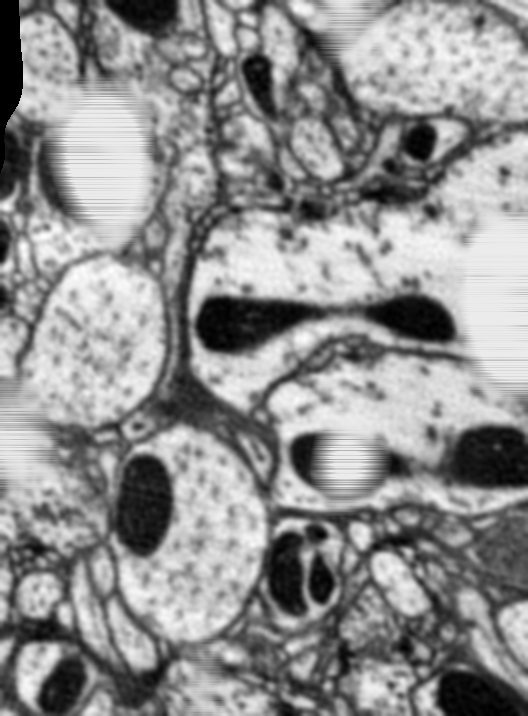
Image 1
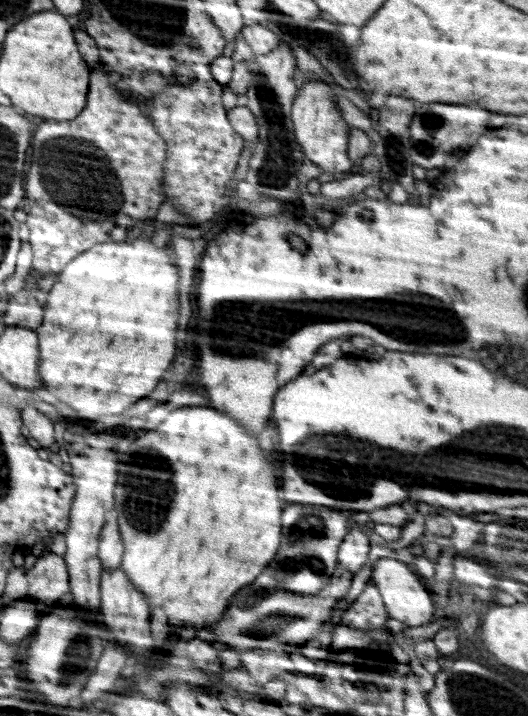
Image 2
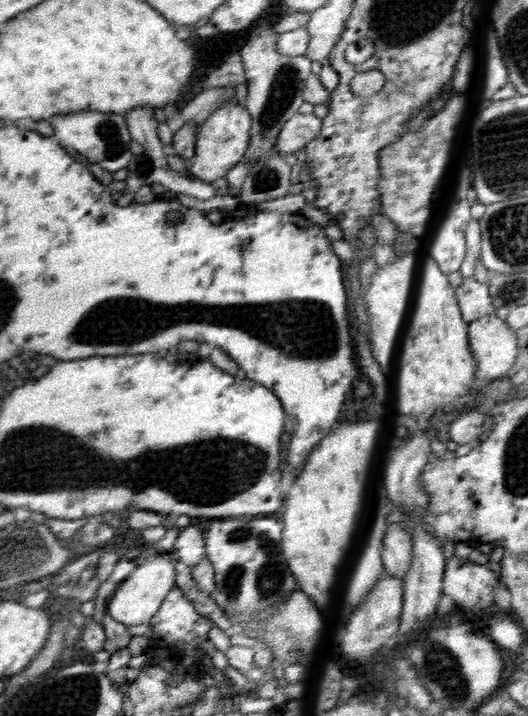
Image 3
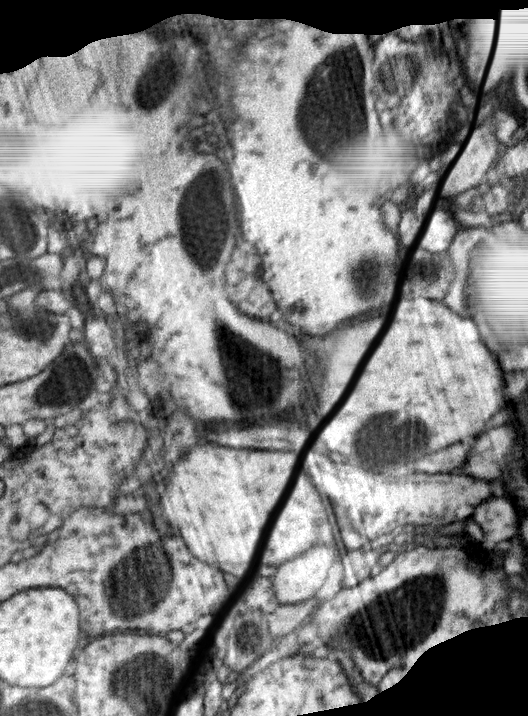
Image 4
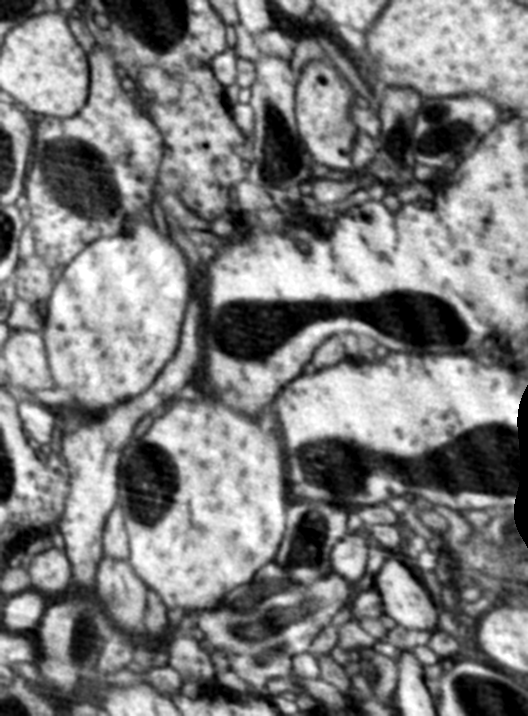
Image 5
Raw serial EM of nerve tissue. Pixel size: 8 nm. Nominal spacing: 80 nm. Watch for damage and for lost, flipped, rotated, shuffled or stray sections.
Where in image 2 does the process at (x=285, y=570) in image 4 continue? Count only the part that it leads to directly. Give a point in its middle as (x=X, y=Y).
(x=16, y=351)

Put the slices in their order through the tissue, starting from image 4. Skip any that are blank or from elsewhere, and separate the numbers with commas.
4, 5, 2, 3, 1

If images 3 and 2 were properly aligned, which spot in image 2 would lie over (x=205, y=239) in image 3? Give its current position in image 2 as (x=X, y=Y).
(x=336, y=236)

